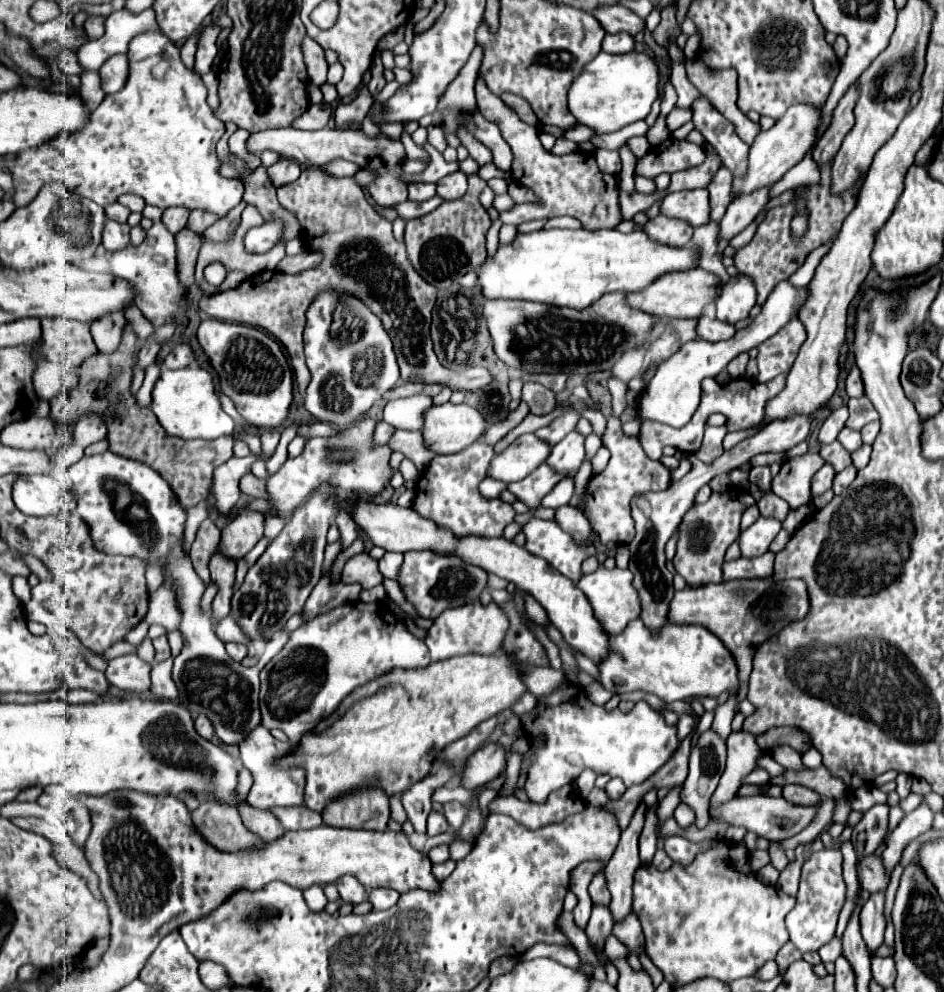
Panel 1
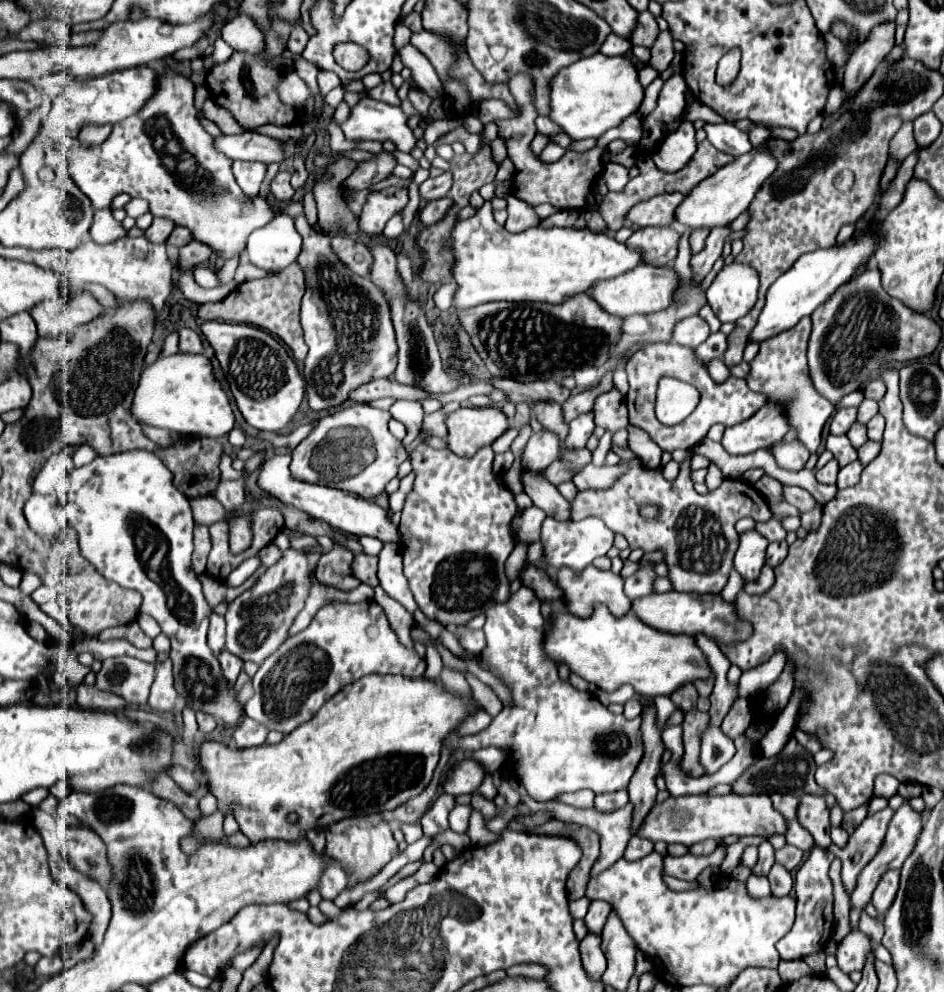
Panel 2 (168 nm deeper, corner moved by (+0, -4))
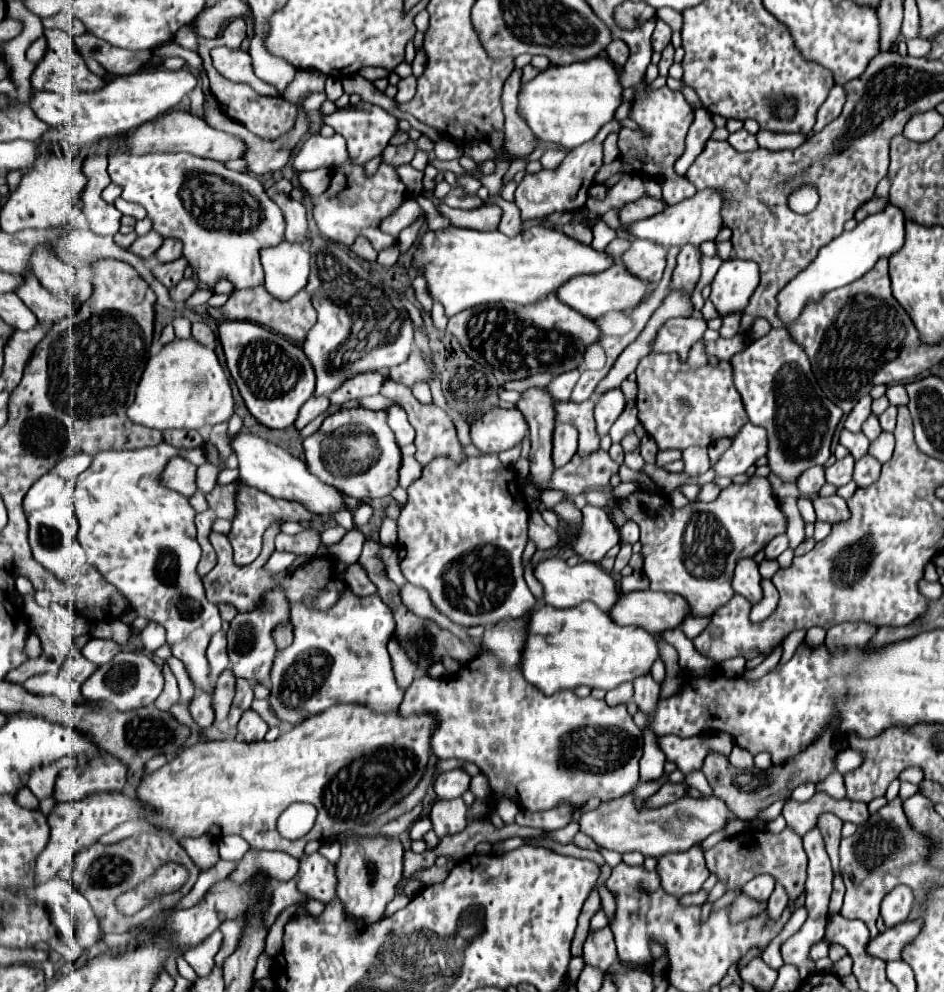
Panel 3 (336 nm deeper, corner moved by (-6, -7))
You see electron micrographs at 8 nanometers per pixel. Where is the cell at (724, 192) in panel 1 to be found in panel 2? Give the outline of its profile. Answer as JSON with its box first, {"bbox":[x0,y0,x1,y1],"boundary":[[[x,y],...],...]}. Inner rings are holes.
{"bbox":[691,228,709,254],"boundary":[[[695,228],[695,232],[691,234],[691,248],[693,248],[693,254],[699,252],[703,246],[705,246],[705,238],[709,236],[709,228]]]}

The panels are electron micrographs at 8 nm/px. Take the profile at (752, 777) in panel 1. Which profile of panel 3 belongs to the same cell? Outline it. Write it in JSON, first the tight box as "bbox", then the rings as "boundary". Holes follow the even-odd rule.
{"bbox":[685,770,712,796],"boundary":[[[701,770],[688,774],[685,777],[685,782],[689,786],[699,790],[703,796],[712,795],[711,786]]]}

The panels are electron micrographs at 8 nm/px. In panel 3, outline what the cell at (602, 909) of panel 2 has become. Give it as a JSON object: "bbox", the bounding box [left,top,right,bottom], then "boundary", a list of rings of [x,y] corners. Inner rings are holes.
{"bbox":[583,927,617,973],"boundary":[[[609,927],[599,929],[595,933],[589,933],[585,949],[583,949],[583,961],[585,961],[585,965],[597,967],[603,973],[617,961],[615,937],[613,937]]]}

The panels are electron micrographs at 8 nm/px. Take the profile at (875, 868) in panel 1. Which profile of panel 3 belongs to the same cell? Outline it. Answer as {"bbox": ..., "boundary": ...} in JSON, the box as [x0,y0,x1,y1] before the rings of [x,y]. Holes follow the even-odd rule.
{"bbox":[881,887,915,927],"boundary":[[[895,887],[883,903],[881,903],[881,917],[887,927],[895,927],[897,923],[903,923],[909,919],[909,913],[913,909],[915,897],[909,887]]]}

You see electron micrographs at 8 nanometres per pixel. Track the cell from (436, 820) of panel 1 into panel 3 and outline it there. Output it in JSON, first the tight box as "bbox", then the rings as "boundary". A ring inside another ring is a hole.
{"bbox":[431,799,467,837],"boundary":[[[463,799],[437,801],[431,809],[431,821],[437,837],[461,833],[467,825],[467,805],[463,803]]]}

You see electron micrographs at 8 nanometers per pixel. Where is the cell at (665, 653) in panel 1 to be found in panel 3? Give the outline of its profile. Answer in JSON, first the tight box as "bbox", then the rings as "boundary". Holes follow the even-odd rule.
{"bbox":[519,603,659,695],"boundary":[[[581,603],[579,607],[569,609],[541,605],[529,615],[519,669],[525,681],[541,689],[545,695],[575,689],[579,685],[609,691],[651,671],[657,657],[659,649],[649,631],[613,623],[613,619],[605,611],[599,611],[595,603]]]}

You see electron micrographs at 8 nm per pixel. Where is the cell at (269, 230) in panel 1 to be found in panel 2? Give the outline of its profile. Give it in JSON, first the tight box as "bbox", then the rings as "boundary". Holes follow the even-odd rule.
{"bbox":[245,214,301,272],"boundary":[[[277,214],[269,224],[249,234],[245,252],[249,262],[257,268],[263,268],[265,272],[279,272],[293,264],[299,256],[301,234],[289,216]]]}

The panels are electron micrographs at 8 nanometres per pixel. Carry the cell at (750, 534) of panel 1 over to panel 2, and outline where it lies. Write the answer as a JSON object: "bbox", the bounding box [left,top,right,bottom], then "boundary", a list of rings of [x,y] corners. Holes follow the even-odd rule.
{"bbox":[735,530,769,580],"boundary":[[[757,530],[741,534],[741,544],[735,554],[735,568],[745,580],[755,580],[765,564],[765,550],[769,542]]]}

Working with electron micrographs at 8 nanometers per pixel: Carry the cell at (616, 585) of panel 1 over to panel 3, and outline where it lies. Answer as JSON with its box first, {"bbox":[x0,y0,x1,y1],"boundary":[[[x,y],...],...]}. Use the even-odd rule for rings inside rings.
{"bbox":[533,557,619,611],"boundary":[[[551,557],[551,559],[537,563],[533,575],[543,585],[541,603],[549,603],[549,605],[559,607],[559,609],[575,607],[583,601],[593,601],[599,609],[609,611],[609,607],[613,607],[613,603],[615,603],[615,597],[619,597],[615,579],[595,563],[579,563],[575,567],[569,567],[563,559]]]}

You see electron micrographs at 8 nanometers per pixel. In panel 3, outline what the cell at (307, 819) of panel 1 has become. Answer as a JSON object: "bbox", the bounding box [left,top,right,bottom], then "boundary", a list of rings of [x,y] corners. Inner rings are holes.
{"bbox":[179,837,219,871],"boundary":[[[211,837],[185,839],[179,843],[183,845],[183,849],[187,849],[187,853],[191,853],[191,859],[195,859],[195,863],[197,863],[197,867],[201,867],[201,871],[207,871],[209,867],[213,867],[219,861],[217,843]]]}

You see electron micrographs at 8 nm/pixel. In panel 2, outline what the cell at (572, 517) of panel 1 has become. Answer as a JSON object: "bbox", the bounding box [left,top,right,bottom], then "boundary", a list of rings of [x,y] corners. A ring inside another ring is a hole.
{"bbox":[521,472,571,520],"boundary":[[[525,472],[521,476],[527,496],[533,500],[537,508],[541,508],[547,516],[557,520],[571,520],[569,502],[557,492],[557,488],[545,480],[537,480],[537,472]]]}

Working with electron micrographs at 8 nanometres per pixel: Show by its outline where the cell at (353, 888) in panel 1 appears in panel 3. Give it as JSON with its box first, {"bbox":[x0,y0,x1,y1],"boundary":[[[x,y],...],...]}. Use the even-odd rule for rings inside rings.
{"bbox":[297,853,335,903],"boundary":[[[321,853],[301,855],[297,889],[307,897],[329,903],[335,897],[335,867]]]}

